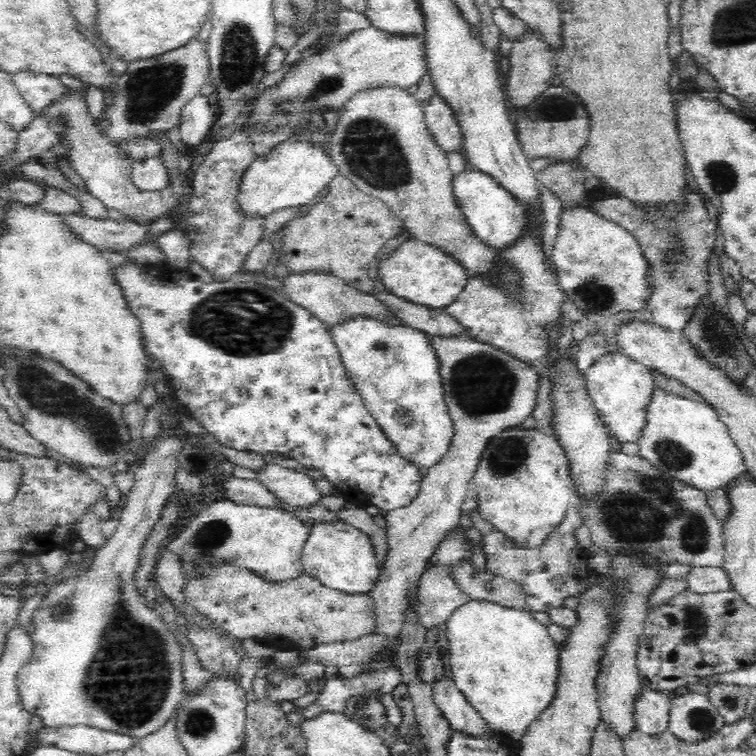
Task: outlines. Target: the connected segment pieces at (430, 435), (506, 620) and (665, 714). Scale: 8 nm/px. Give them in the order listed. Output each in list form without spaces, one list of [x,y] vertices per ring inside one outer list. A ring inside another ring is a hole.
[[[356,318],[345,325],[330,327],[339,348],[348,376],[363,398],[374,420],[396,449],[400,457],[418,468],[432,468],[448,452],[454,434],[453,422],[444,402],[442,383],[438,375],[438,361],[428,345],[428,334],[418,329],[394,327],[386,323]]]
[[[470,600],[447,618],[444,630],[450,648],[450,666],[456,689],[468,704],[507,741],[518,742],[526,729],[552,704],[557,693],[560,646],[548,633],[548,627],[534,619],[531,612],[509,609],[488,601]]]
[[[646,689],[636,703],[637,730],[652,736],[661,735],[669,728],[670,698],[661,691]]]

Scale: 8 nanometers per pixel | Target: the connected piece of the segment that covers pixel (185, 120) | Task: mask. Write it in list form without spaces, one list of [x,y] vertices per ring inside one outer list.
[[[198,94],[184,106],[179,124],[181,145],[198,146],[206,140],[219,112],[216,107],[210,106],[210,100]]]

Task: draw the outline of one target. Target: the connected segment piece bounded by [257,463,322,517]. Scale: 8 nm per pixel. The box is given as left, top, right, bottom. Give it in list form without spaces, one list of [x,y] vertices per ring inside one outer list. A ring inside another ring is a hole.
[[[271,463],[257,473],[257,479],[272,493],[278,507],[295,517],[300,511],[304,514],[304,511],[318,505],[316,502],[322,496],[306,472]]]

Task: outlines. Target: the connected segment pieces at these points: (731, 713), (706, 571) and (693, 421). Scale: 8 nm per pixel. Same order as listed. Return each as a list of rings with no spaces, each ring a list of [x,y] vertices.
[[[731,684],[710,685],[708,695],[722,715],[725,725],[736,724],[746,716],[744,712],[750,696],[750,687]]]
[[[723,566],[692,567],[687,580],[688,589],[698,594],[731,590],[731,581]]]
[[[655,389],[647,406],[647,419],[642,438],[637,442],[640,455],[664,474],[707,493],[730,488],[735,480],[749,474],[739,446],[716,411],[704,400]]]

